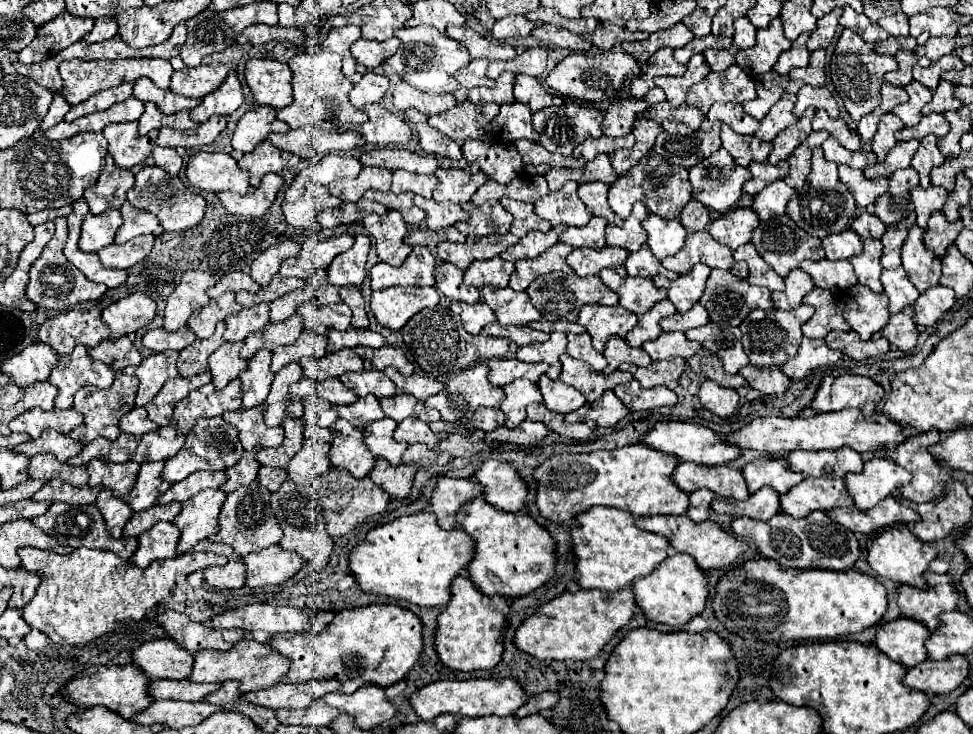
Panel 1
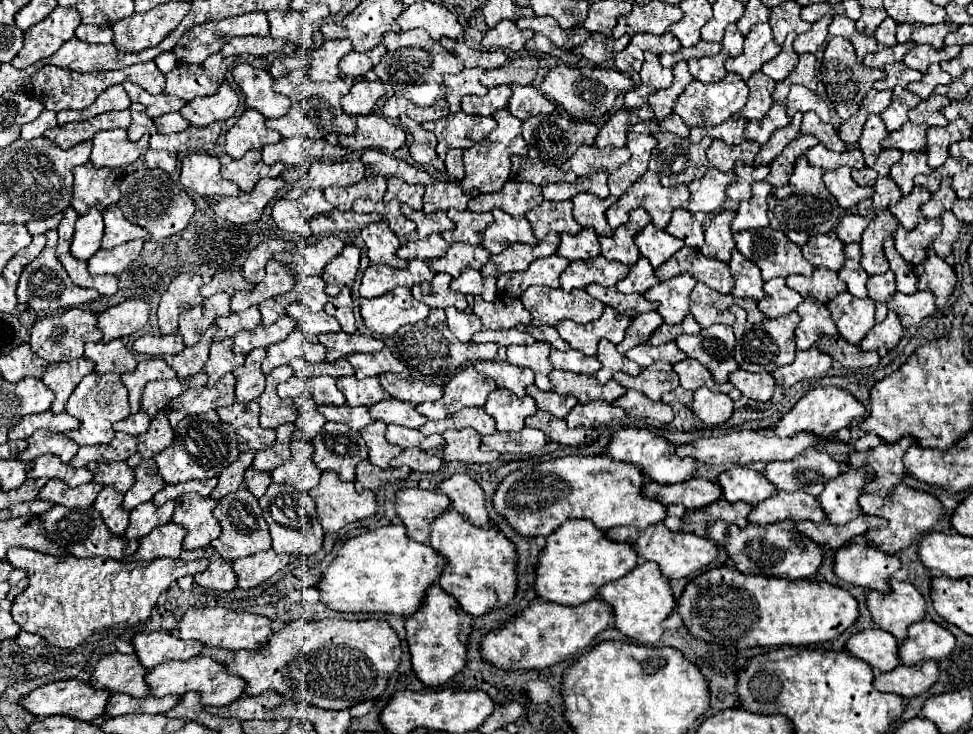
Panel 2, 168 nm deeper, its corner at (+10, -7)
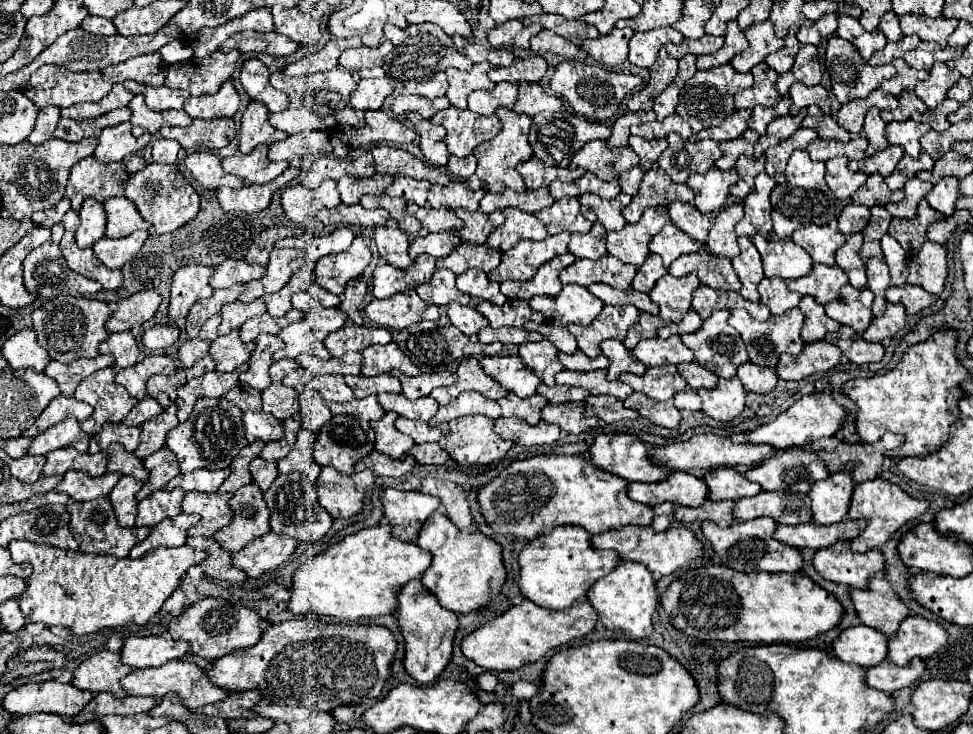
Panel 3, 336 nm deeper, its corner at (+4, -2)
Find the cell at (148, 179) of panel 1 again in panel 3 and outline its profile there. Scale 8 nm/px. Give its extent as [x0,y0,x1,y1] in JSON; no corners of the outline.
[126,163,200,225]

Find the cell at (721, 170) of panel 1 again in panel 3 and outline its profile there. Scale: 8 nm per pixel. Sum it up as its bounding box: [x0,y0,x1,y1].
[686,167,738,213]

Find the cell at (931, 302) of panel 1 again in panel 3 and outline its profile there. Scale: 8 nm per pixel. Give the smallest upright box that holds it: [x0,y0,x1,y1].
[886,285,934,313]

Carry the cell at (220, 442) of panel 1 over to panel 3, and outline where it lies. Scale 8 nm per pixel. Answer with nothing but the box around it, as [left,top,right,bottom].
[166,399,248,473]

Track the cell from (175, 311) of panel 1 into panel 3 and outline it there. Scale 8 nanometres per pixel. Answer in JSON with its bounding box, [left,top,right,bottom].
[168,263,214,321]

